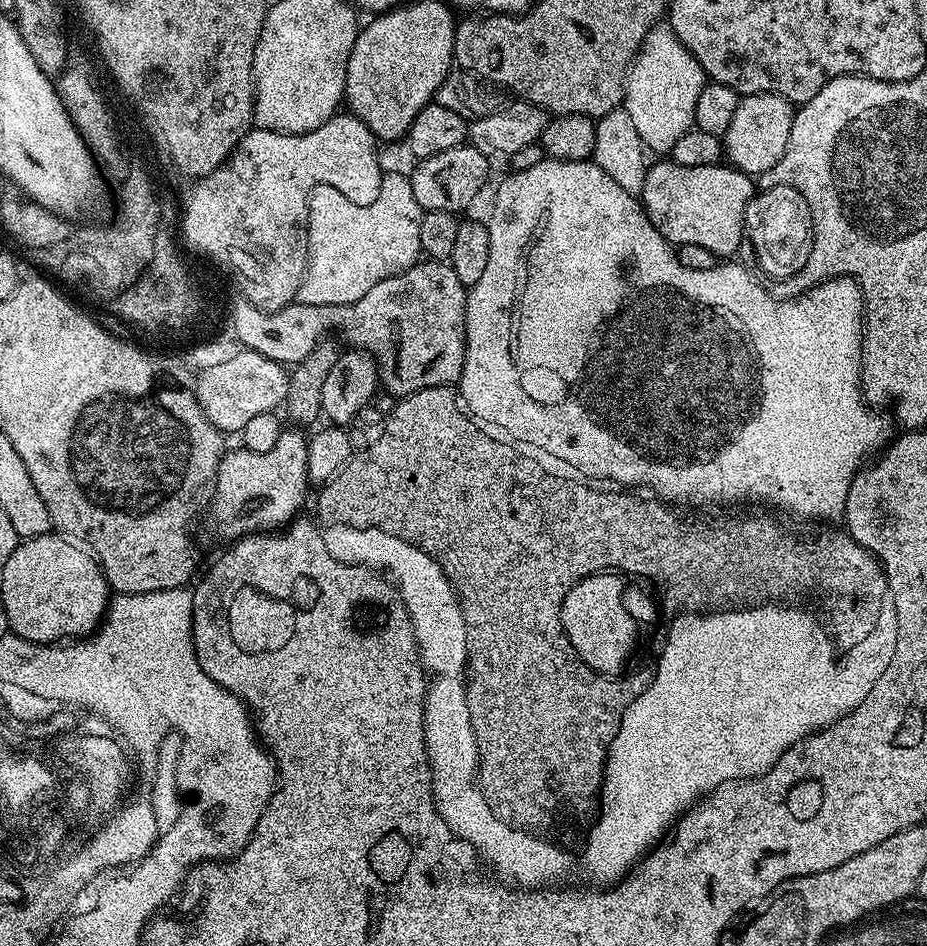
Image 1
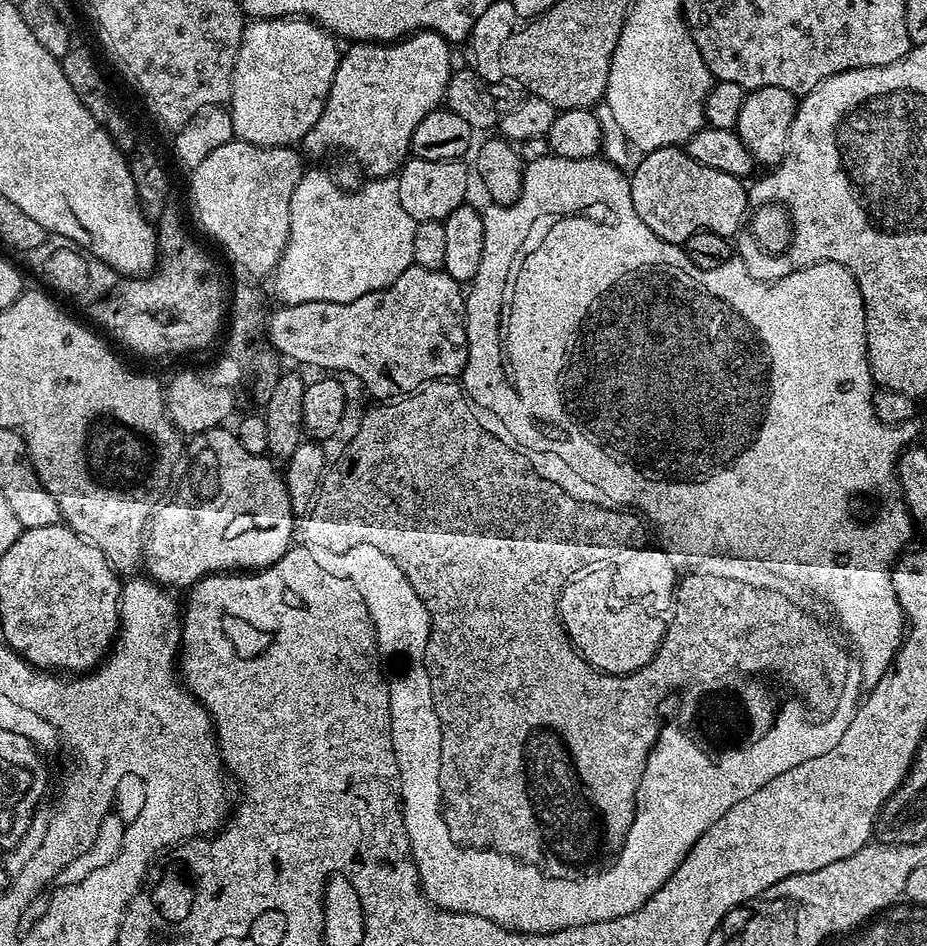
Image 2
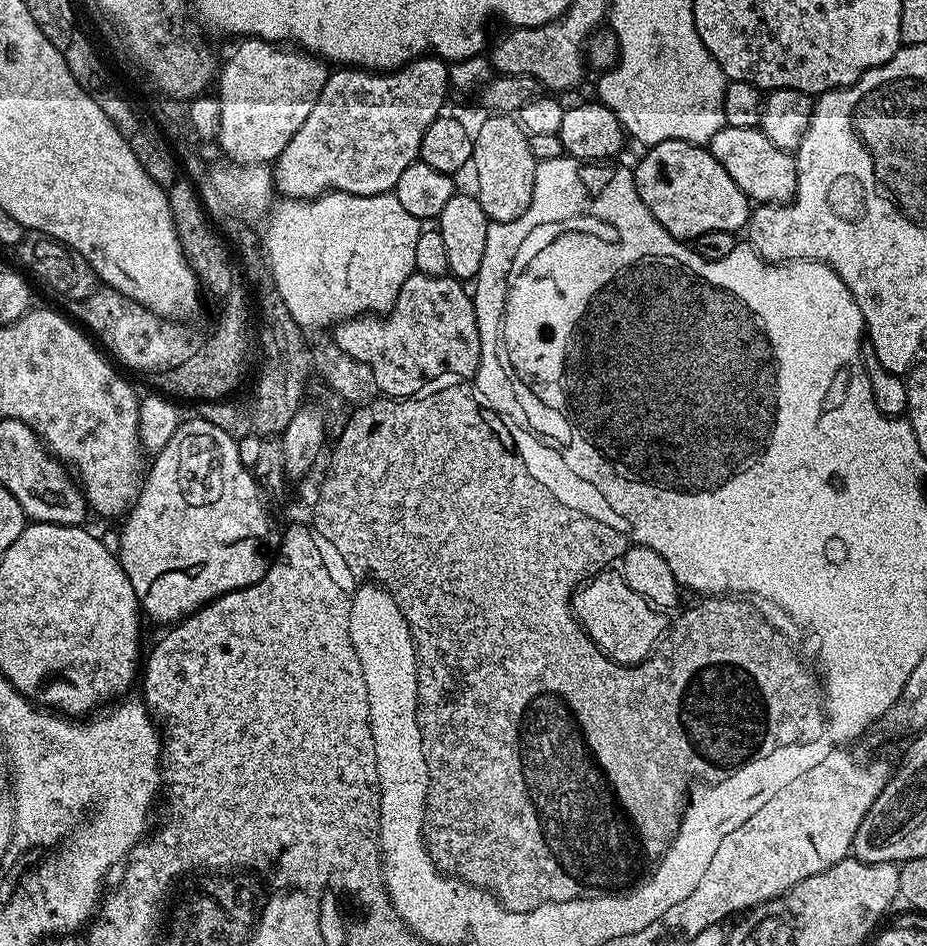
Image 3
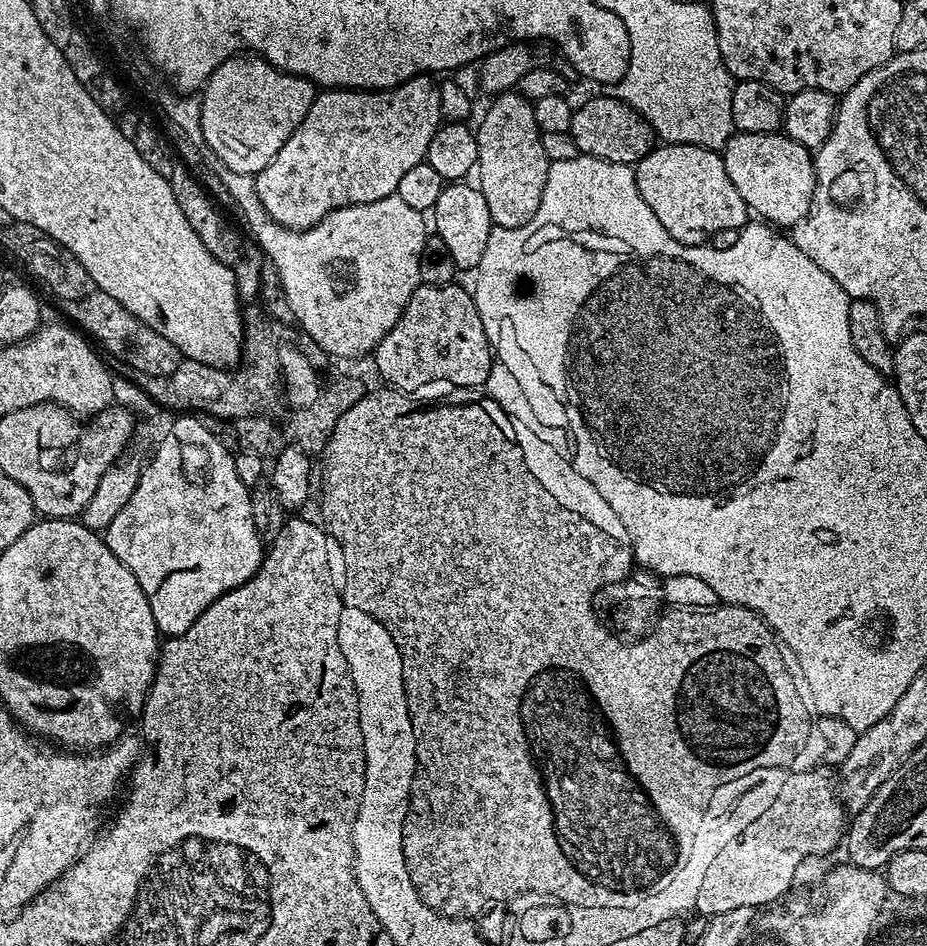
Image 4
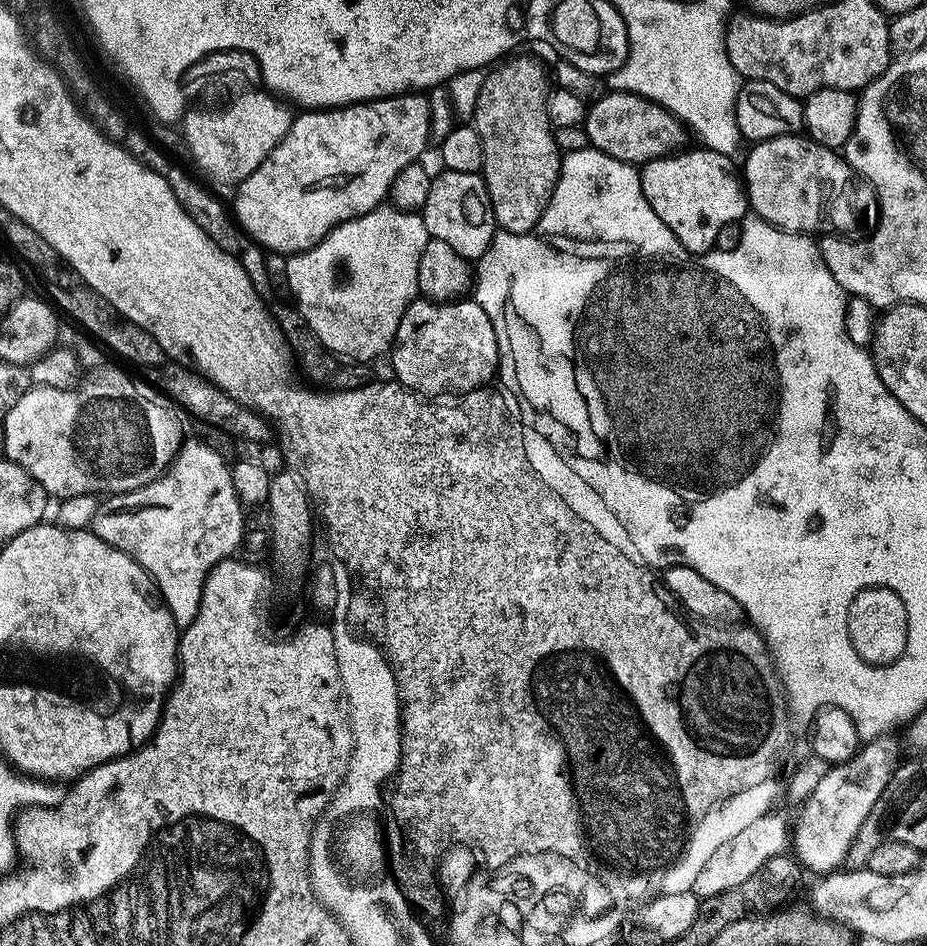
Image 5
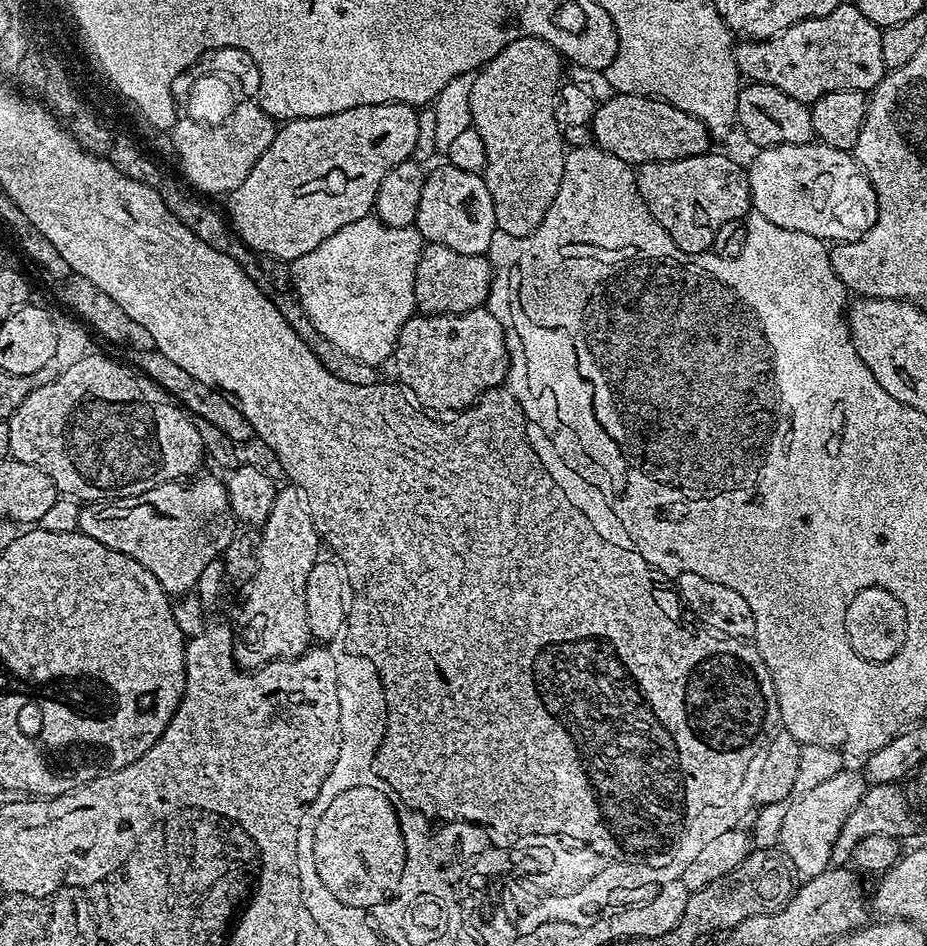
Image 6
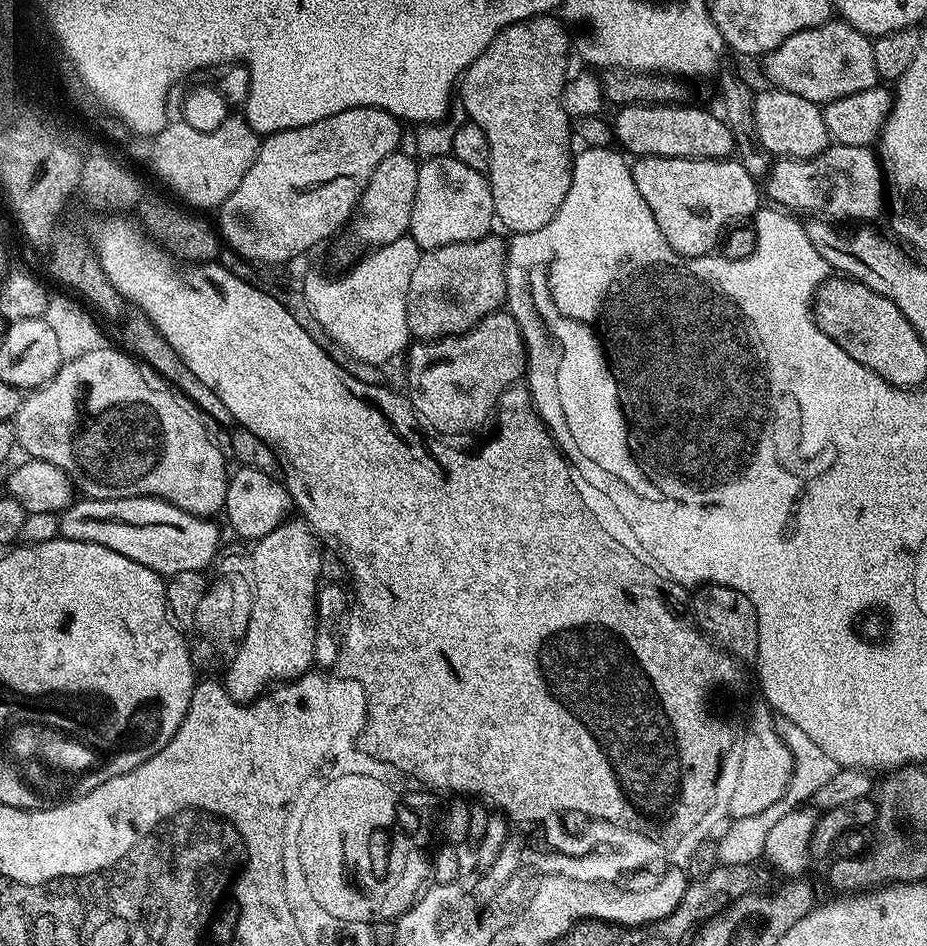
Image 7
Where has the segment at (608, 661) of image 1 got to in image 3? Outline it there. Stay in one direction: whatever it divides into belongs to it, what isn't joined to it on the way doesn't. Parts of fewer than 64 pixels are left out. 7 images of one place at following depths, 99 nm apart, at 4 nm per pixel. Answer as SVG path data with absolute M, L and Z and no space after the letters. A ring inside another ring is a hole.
M612 571L597 573L573 593L573 617L614 663L631 667L649 658L657 649L670 622L666 620L665 613L658 611L647 599L634 592L619 571Z

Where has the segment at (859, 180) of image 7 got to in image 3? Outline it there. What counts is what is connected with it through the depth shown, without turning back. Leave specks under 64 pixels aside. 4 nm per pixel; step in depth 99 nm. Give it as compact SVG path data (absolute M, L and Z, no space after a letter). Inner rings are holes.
M725 126L718 130L706 145L709 152L734 178L734 182L748 197L749 201L761 204L787 205L796 194L796 158L793 153L782 150L766 138L759 127Z

